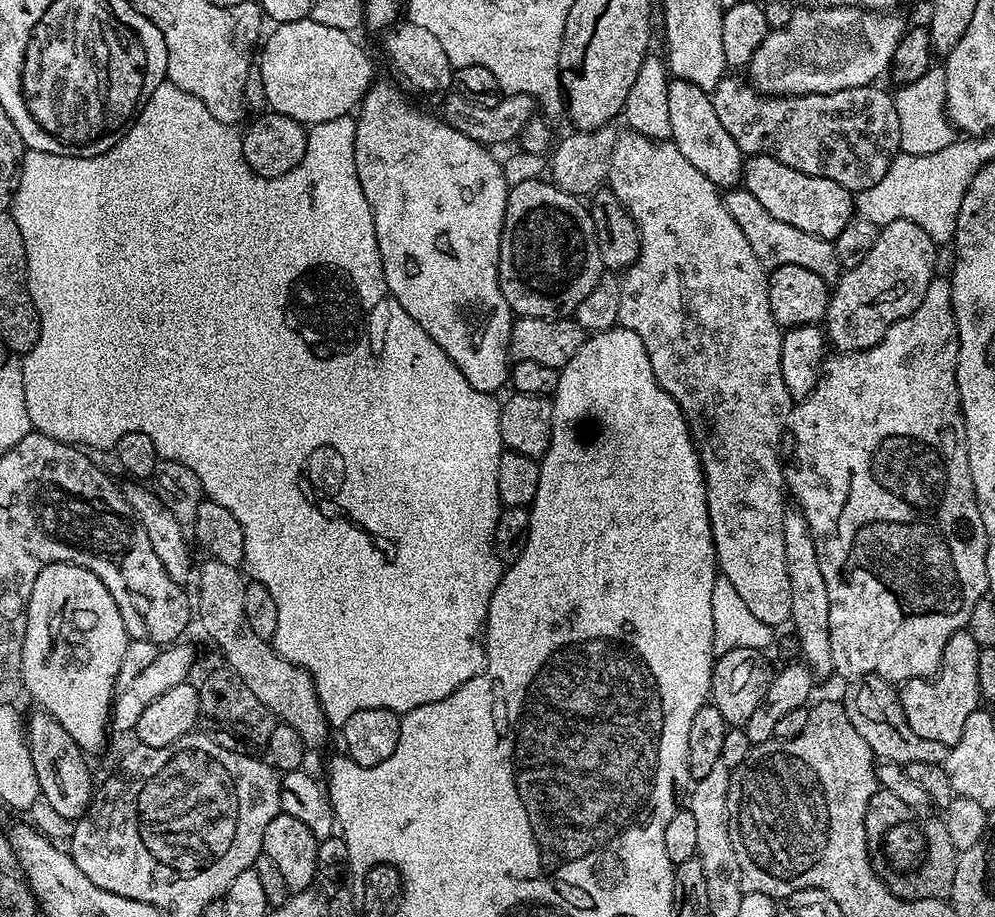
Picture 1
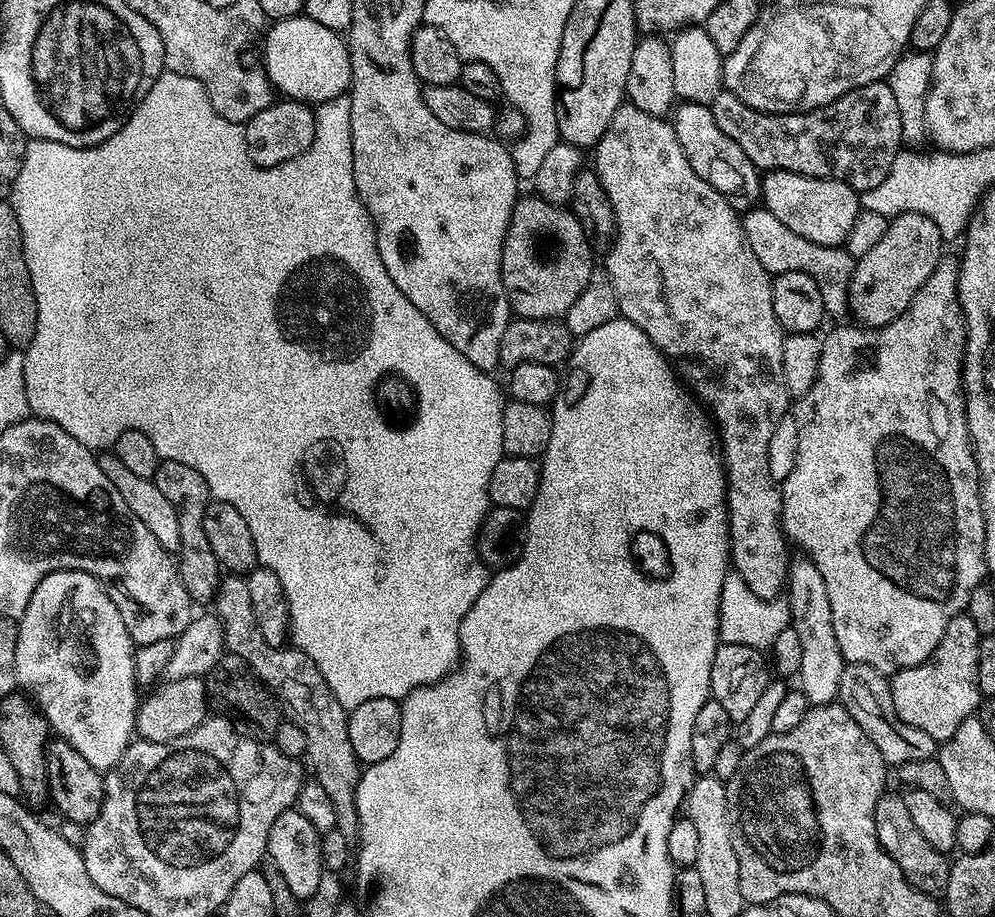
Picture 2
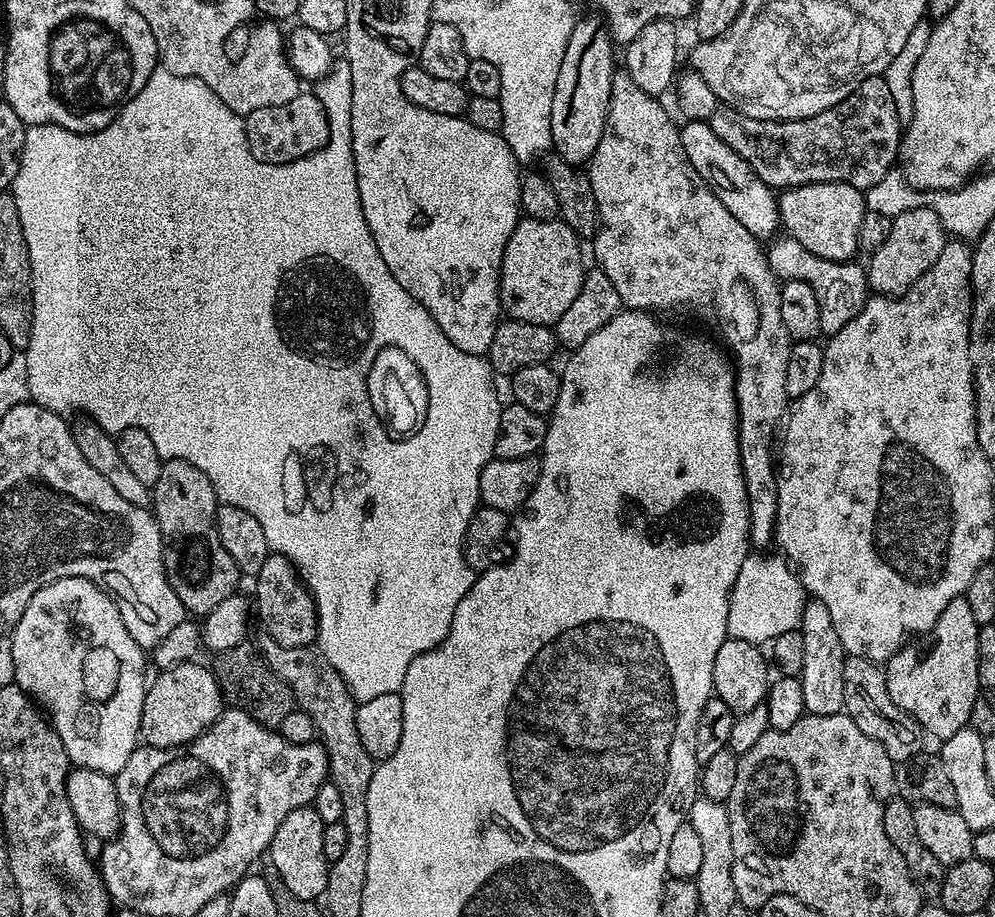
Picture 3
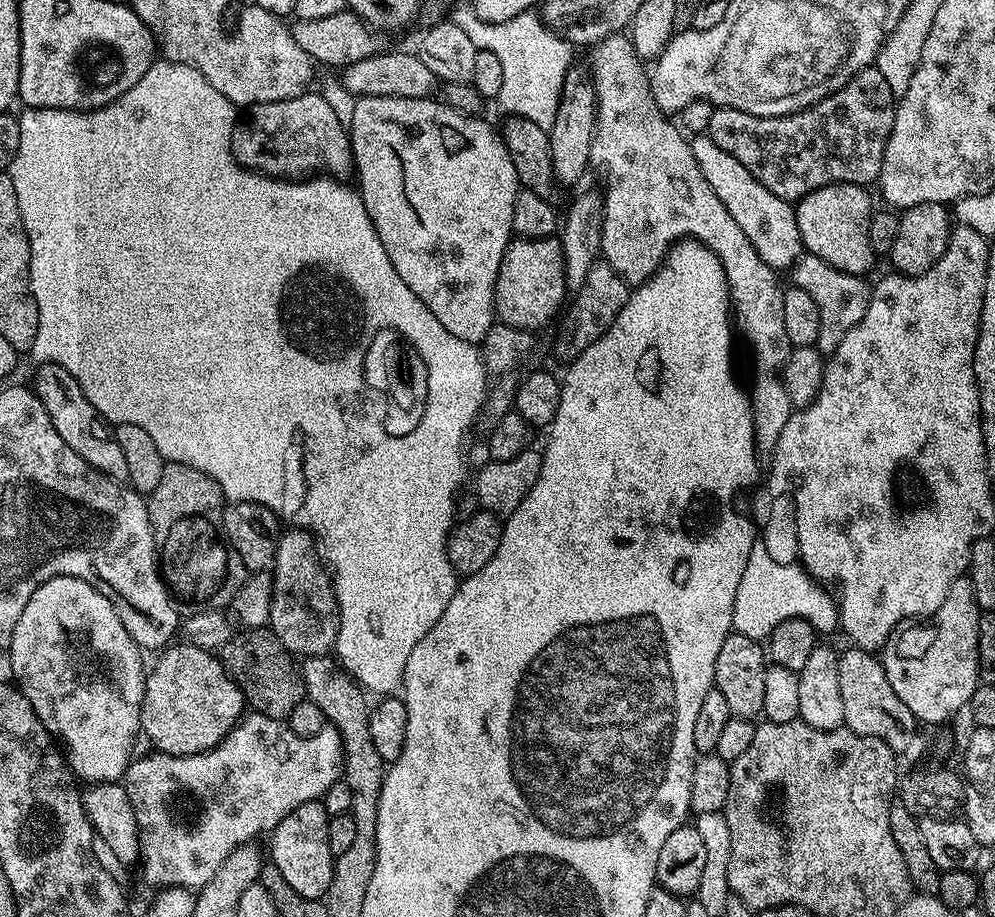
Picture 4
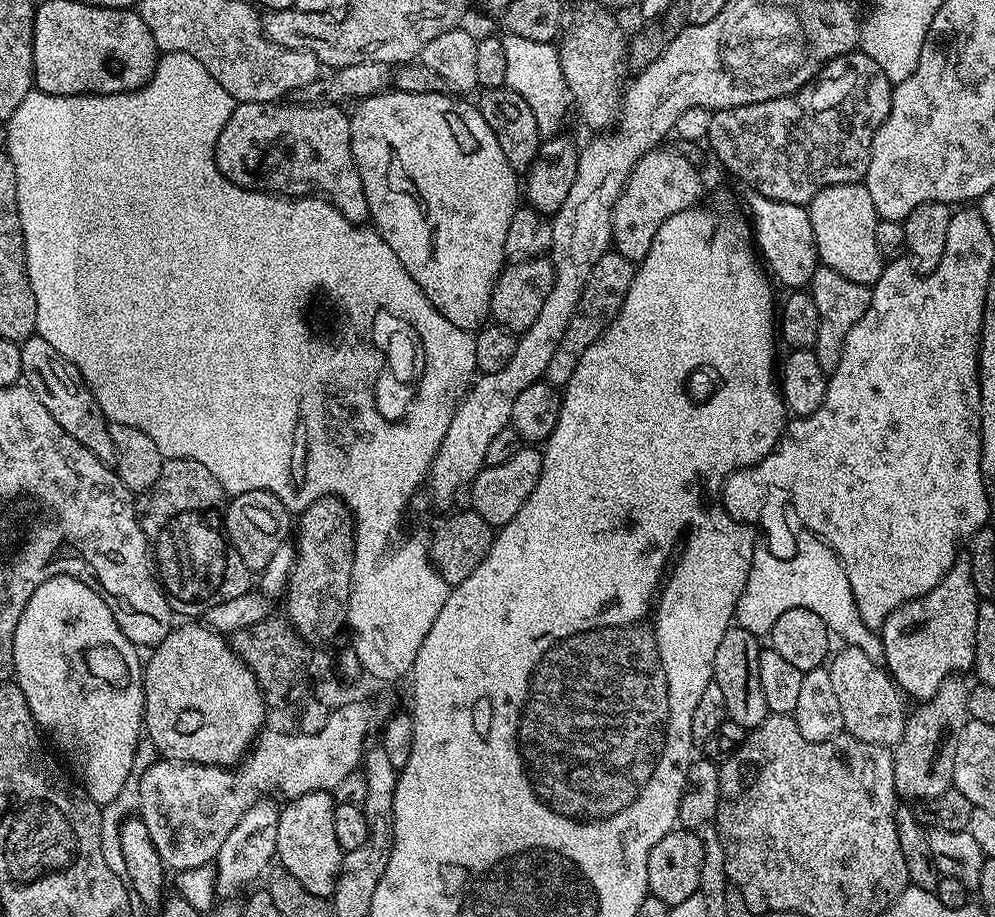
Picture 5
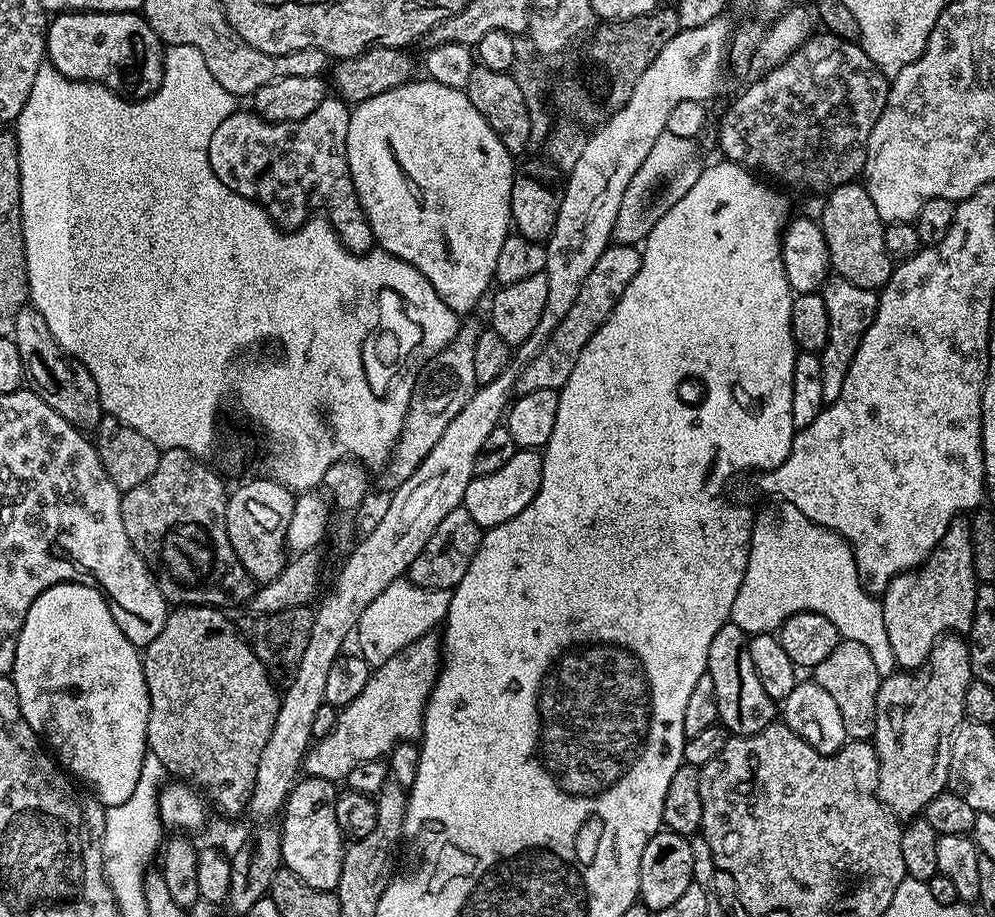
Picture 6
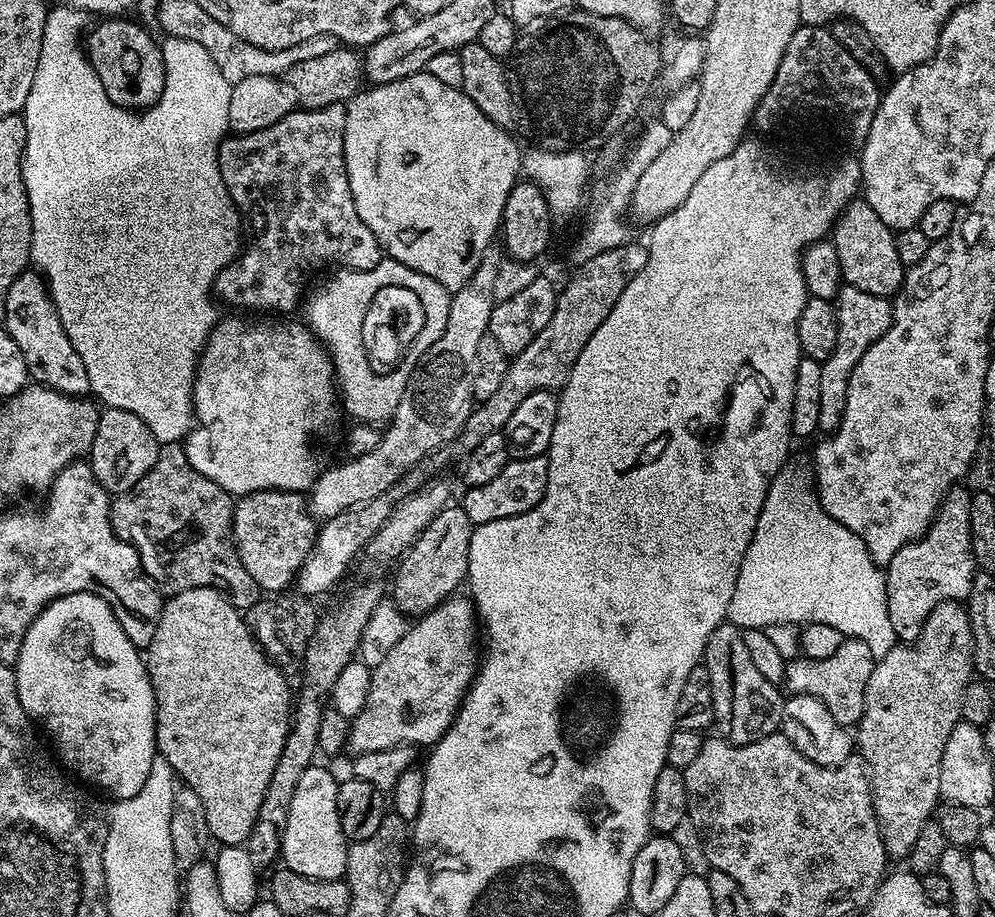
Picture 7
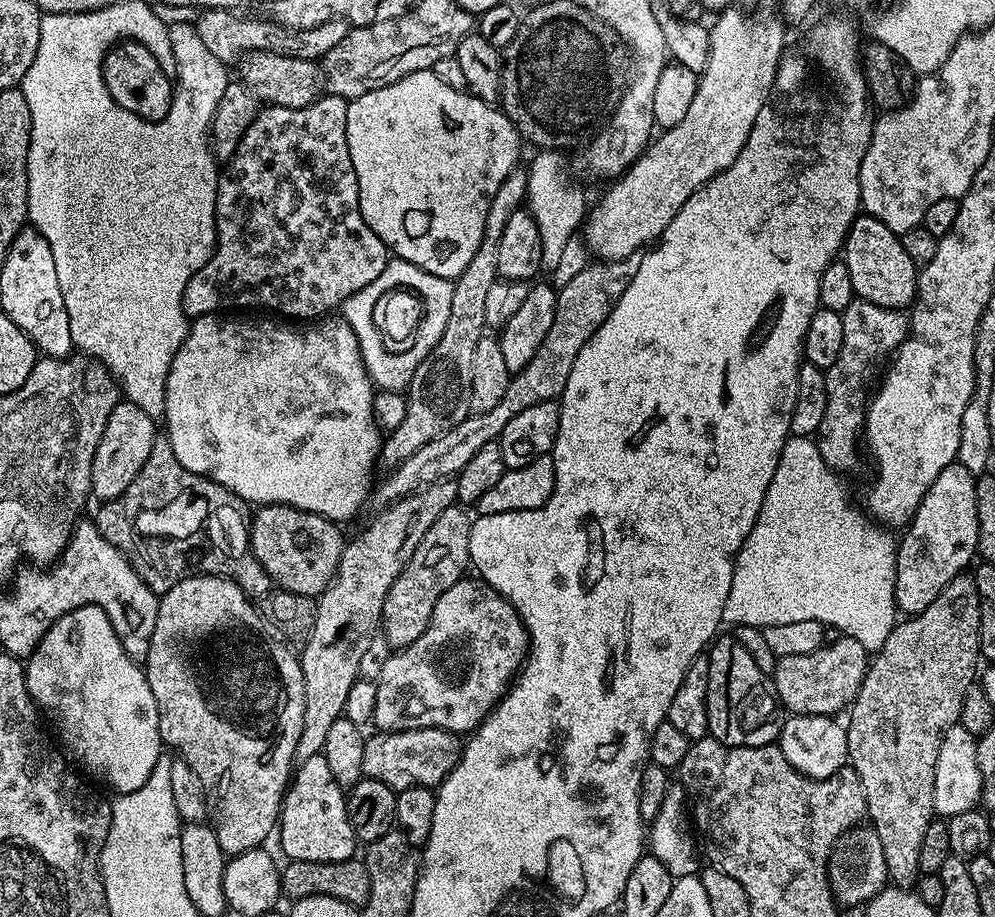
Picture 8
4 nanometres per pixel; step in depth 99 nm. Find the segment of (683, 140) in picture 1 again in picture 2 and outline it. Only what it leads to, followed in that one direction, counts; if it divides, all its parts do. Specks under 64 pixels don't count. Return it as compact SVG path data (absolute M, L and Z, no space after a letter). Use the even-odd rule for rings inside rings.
M677 103L670 123L678 134L678 146L682 146L686 162L694 166L694 174L698 174L698 178L710 182L710 186L714 186L714 190L718 190L718 194L722 194L737 210L757 207L761 173L750 162L750 158L742 154L742 146L718 130L718 122L714 122L714 114L709 105Z

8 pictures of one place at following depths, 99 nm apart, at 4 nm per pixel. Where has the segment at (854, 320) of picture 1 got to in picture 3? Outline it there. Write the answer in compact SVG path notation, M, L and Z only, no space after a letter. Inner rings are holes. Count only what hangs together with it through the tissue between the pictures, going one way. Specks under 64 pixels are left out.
M911 208L893 216L886 242L882 242L882 246L878 246L878 250L867 257L869 289L873 293L893 298L904 295L915 286L918 278L922 278L922 274L926 274L926 270L930 270L930 266L934 266L934 262L938 262L938 254L942 254L945 243L944 227L932 208Z

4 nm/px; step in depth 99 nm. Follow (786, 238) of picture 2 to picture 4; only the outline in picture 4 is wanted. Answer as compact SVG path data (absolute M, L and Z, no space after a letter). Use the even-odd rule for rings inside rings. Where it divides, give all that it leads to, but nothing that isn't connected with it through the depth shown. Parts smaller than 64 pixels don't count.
M805 254L796 261L795 272L795 287L806 290L806 294L810 294L810 298L814 298L814 302L818 306L818 315L822 321L814 346L820 352L831 354L834 350L838 350L842 338L846 338L846 334L850 334L850 330L854 330L854 326L858 326L858 322L862 322L862 314L866 314L868 303L872 297L872 288L870 284L867 284L869 281L863 276L846 274L842 270L830 266L830 262L826 262L821 256L811 254Z

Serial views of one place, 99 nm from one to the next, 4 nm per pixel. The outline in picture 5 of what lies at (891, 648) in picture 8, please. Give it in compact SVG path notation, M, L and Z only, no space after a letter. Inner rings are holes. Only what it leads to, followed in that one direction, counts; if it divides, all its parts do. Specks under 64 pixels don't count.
M949 678L942 682L942 686L938 686L938 694L934 694L931 696L929 700L925 700L923 702L917 703L915 705L916 709L909 711L907 713L906 719L904 721L904 733L902 734L902 738L899 742L894 745L894 751L892 754L892 761L894 762L894 782L896 783L896 795L897 797L903 798L904 796L908 800L908 802L919 802L922 800L929 800L930 798L934 798L938 794L942 794L948 788L953 787L952 783L952 775L954 774L954 754L958 750L958 738L962 734L962 730L968 724L970 719L968 714L968 689L969 685L967 683L963 684L963 679L960 678Z

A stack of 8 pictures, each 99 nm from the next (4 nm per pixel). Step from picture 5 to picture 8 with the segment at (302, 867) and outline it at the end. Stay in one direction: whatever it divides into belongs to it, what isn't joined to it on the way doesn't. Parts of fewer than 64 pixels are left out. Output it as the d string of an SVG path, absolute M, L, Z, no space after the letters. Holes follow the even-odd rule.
M323 754L295 765L278 821L280 848L288 860L298 862L342 862L357 855L358 841L350 826L345 789L334 778Z

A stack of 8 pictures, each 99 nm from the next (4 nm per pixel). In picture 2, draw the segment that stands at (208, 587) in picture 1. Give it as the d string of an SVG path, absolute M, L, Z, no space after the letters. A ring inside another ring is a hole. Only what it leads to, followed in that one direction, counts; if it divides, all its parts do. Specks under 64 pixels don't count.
M228 574L221 579L216 588L215 604L214 614L224 625L225 649L248 664L250 671L280 703L283 719L298 725L302 734L306 734L304 756L310 765L311 775L324 787L330 803L334 805L336 828L342 830L348 840L355 841L360 835L360 823L356 817L356 784L360 781L362 765L354 754L354 746L350 746L348 712L338 698L334 698L326 678L322 678L318 666L314 666L304 652L291 646L275 648L266 644L255 624L247 579L243 575Z

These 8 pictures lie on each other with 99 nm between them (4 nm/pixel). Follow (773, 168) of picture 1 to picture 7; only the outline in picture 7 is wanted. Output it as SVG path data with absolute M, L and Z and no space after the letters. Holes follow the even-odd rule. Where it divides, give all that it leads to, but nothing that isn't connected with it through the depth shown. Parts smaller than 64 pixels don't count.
M862 198L845 206L832 225L830 239L834 250L838 250L838 266L842 266L844 284L858 286L858 290L866 290L866 294L895 297L904 281L906 266L898 258L896 233L878 218L874 206Z

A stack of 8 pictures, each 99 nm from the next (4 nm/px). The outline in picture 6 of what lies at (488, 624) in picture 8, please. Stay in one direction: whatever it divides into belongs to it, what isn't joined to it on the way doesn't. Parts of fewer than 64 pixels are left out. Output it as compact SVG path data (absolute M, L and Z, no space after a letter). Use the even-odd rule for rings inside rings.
M436 634L418 638L413 644L406 646L398 654L394 654L394 658L379 665L366 682L362 694L358 694L354 702L339 709L331 734L319 737L315 741L314 747L304 758L303 771L314 778L344 782L347 781L350 770L354 770L358 762L387 757L392 747L401 742L419 741L424 731L424 708L428 704L428 696L432 693L432 687L436 685L436 677L440 675L441 667L442 640Z

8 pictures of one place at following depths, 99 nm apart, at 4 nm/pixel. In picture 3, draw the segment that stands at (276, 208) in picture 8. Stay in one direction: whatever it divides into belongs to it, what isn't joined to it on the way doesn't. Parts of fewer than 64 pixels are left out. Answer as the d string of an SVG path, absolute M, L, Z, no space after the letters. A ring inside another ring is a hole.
M301 91L282 106L266 106L244 116L250 154L264 163L284 164L318 151L328 141L328 119L322 102L311 91Z

